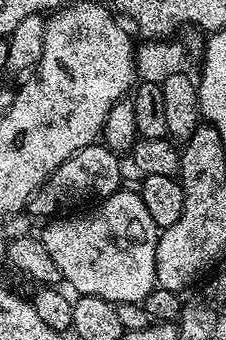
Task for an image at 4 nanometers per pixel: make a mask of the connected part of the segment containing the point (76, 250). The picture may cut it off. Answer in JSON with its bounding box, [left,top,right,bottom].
[40,191,159,303]

